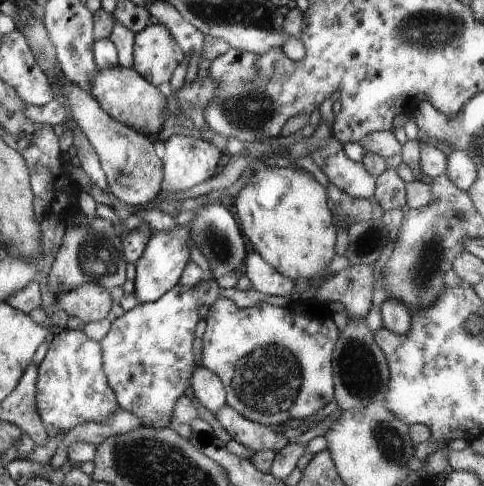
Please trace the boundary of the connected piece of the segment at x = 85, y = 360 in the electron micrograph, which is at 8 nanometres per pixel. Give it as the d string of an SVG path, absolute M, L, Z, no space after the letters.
M64 329L56 335L49 344L46 358L39 365L36 397L37 412L43 423L46 426L51 424L59 431L70 431L85 423L108 423L119 408L119 402L105 373L103 346L88 338L83 331Z

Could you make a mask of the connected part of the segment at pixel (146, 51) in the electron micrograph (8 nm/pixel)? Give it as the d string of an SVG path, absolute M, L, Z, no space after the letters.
M149 24L135 35L133 68L153 86L168 84L182 58L182 46L164 24Z

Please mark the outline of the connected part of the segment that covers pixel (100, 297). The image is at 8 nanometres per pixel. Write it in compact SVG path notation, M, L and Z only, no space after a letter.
M95 283L83 285L72 291L59 291L55 297L59 310L79 318L86 325L106 318L114 304L110 290Z

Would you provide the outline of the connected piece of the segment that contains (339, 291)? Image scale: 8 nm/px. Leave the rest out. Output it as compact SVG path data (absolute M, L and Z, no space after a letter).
M373 264L372 265L351 265L335 273L334 277L319 286L315 293L315 299L320 302L340 301L345 307L343 319L357 319L364 321L371 310L373 297Z

